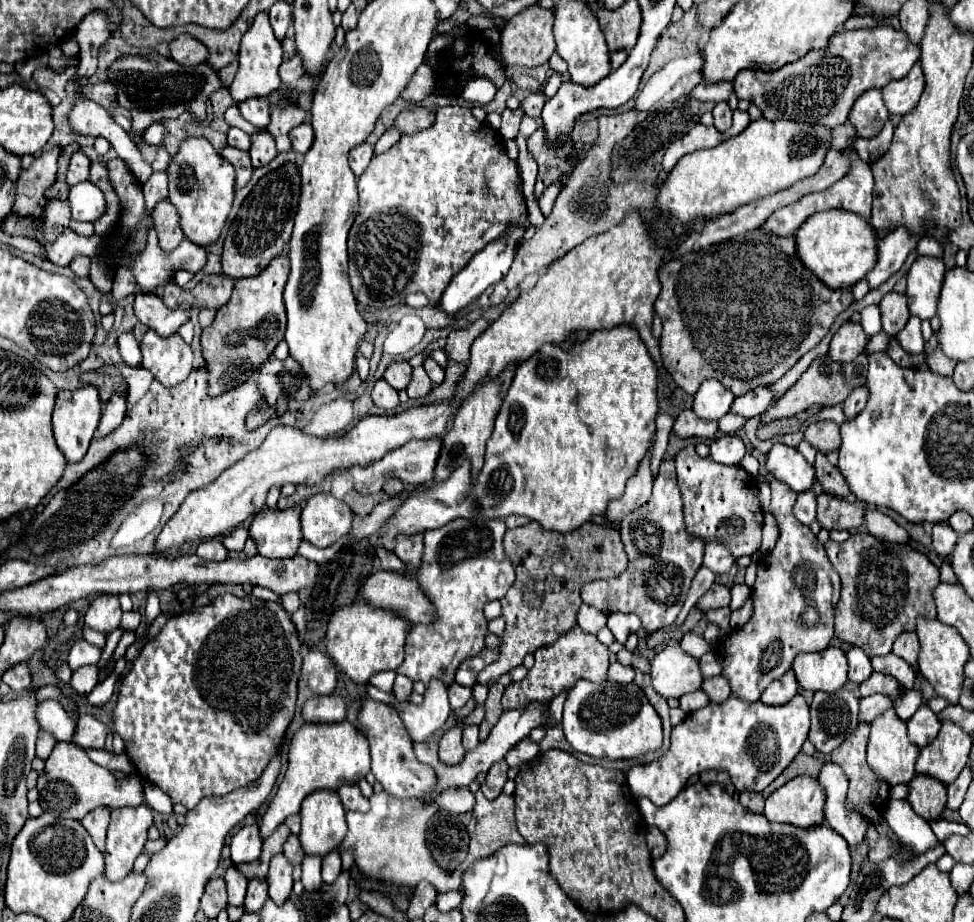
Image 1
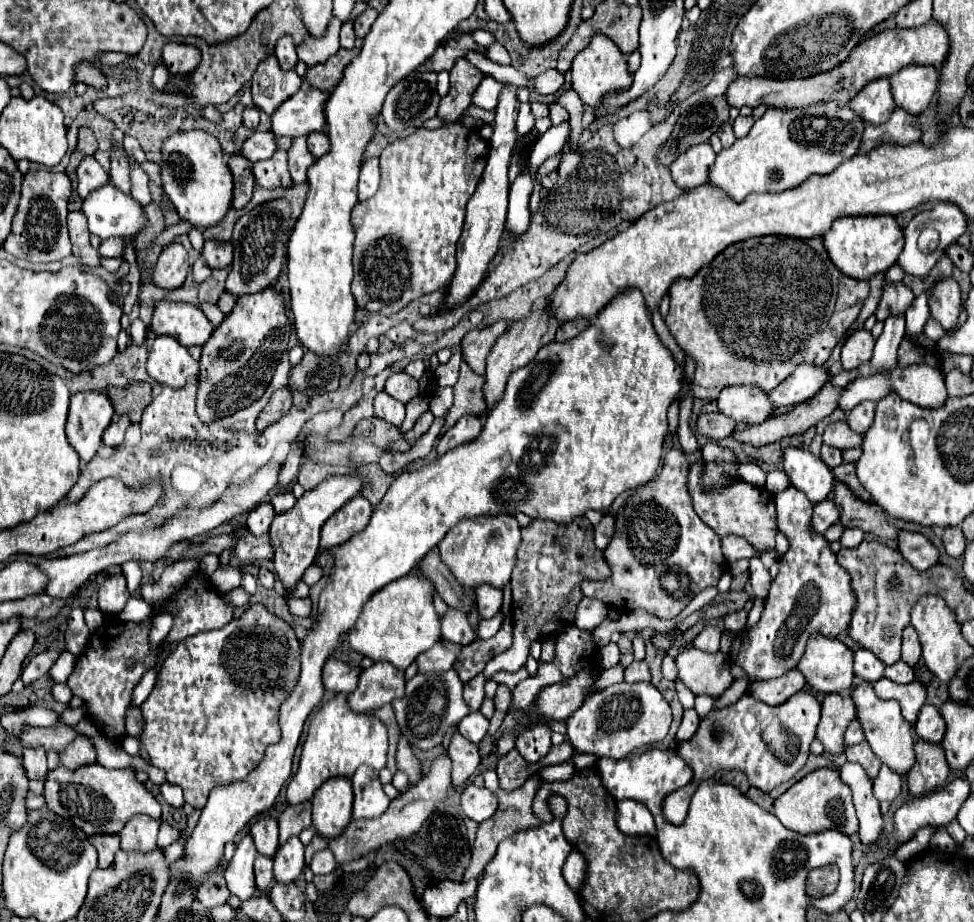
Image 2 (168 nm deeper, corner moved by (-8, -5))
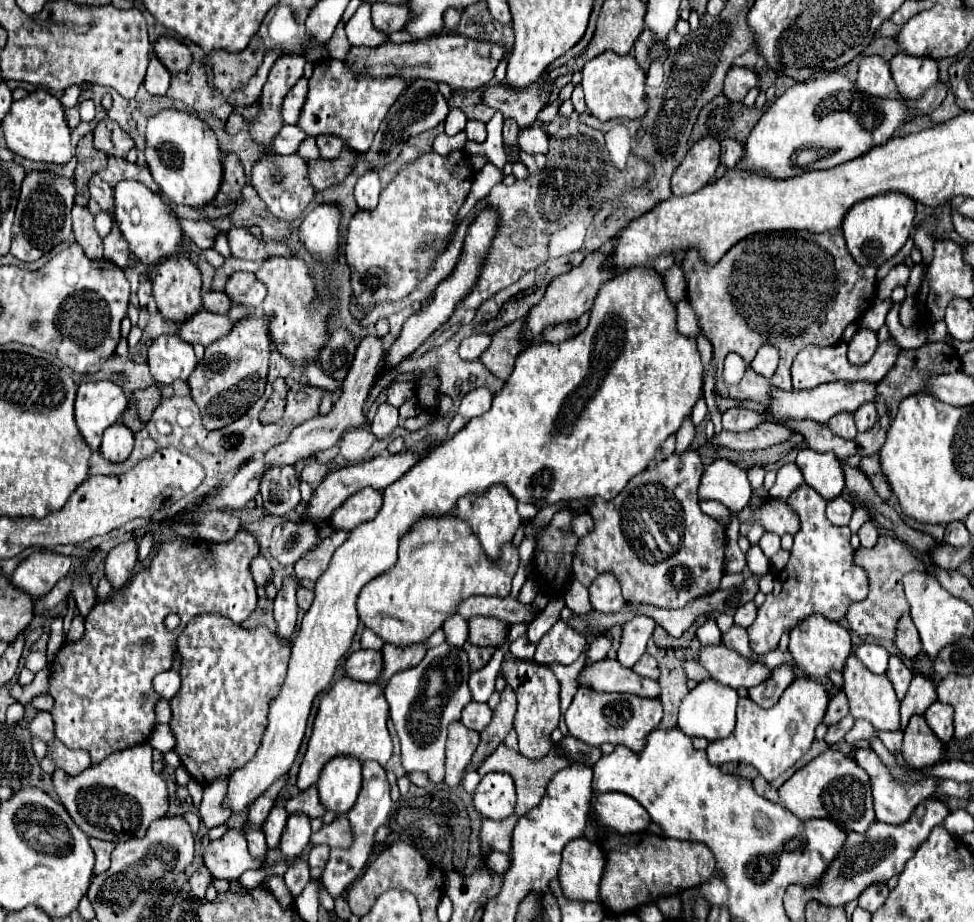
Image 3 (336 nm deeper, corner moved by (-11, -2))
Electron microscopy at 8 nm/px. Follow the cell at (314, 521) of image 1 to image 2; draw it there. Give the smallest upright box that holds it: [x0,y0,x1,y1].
[320,496,372,550]

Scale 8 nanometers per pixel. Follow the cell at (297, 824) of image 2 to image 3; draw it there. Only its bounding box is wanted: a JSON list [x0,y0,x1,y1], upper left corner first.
[287,785,325,817]

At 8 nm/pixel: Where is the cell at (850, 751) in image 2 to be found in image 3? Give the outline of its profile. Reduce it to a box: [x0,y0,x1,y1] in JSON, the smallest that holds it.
[845,719,877,745]

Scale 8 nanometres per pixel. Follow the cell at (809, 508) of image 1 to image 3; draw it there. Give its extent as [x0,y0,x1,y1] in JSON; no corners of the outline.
[827,497,853,525]

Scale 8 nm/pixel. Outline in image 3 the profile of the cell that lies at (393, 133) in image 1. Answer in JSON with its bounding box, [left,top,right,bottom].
[443,109,467,135]

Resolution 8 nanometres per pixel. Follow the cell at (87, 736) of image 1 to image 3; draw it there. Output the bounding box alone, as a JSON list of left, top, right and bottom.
[41,739,91,775]

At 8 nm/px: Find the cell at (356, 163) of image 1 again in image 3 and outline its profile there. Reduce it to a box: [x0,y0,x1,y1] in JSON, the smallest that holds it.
[355,171,381,211]

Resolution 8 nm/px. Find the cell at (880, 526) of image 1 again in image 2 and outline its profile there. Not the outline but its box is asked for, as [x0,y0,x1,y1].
[896,530,940,570]

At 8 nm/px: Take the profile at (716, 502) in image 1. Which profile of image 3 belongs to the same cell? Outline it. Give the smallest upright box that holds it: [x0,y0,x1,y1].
[739,499,799,535]

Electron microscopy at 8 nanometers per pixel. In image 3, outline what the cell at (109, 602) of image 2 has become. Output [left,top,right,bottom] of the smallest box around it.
[105,537,137,589]

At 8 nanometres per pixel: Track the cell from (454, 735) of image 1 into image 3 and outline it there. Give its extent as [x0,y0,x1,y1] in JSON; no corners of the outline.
[445,721,479,787]

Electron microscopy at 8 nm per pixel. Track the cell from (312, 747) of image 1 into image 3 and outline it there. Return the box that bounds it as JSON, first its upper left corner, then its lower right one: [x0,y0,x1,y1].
[297,675,393,791]

